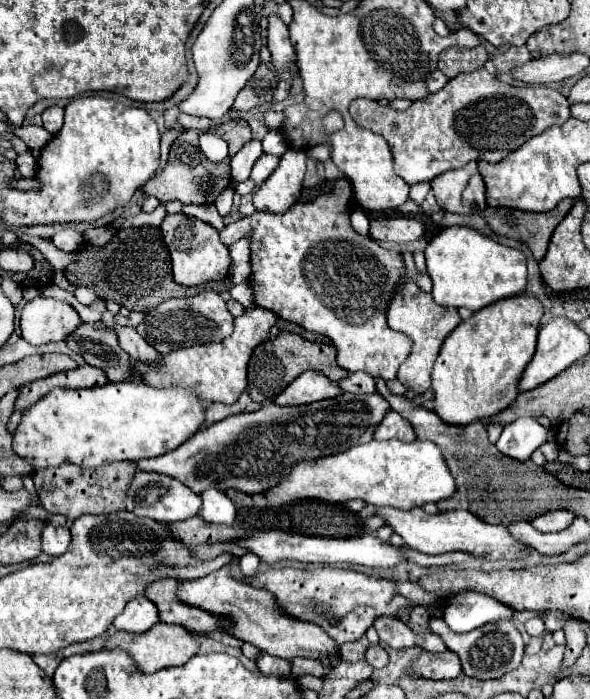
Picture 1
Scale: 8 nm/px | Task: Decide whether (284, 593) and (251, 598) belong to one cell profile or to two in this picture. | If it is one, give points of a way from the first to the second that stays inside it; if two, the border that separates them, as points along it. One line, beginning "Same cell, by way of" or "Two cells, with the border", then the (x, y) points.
Two cells, with the border (234, 577), (237, 581), (242, 581), (247, 585), (251, 585), (251, 587), (264, 589), (272, 593), (279, 609), (282, 609), (282, 612), (296, 619)

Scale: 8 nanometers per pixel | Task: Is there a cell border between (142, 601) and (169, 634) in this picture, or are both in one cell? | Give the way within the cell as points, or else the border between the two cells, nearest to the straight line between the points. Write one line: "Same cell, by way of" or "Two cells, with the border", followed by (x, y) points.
Two cells, with the border (112, 628), (118, 629), (119, 631), (128, 631), (129, 633), (144, 633), (145, 631), (151, 629), (153, 625), (156, 625), (160, 622)

